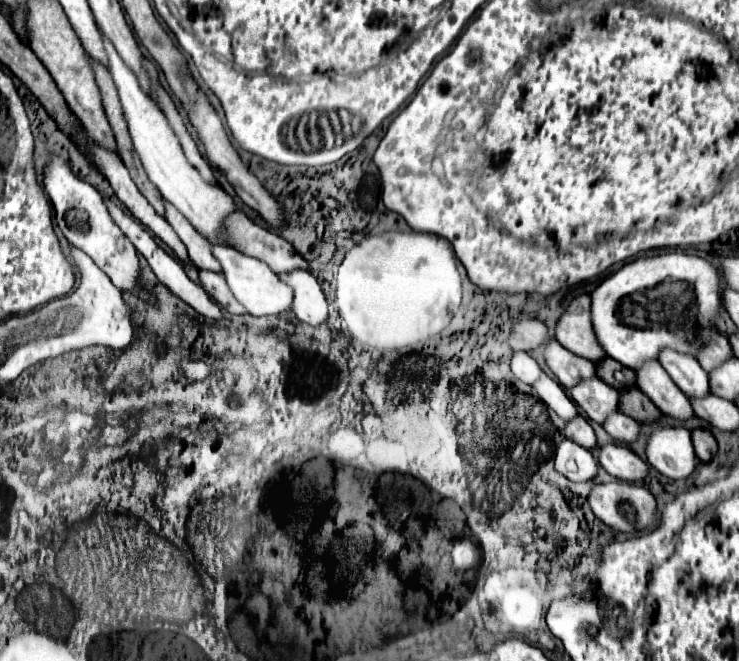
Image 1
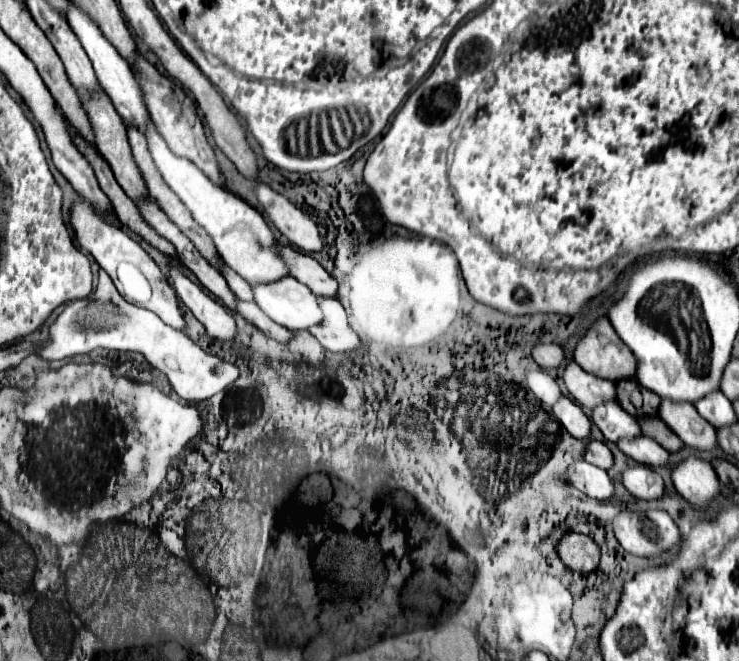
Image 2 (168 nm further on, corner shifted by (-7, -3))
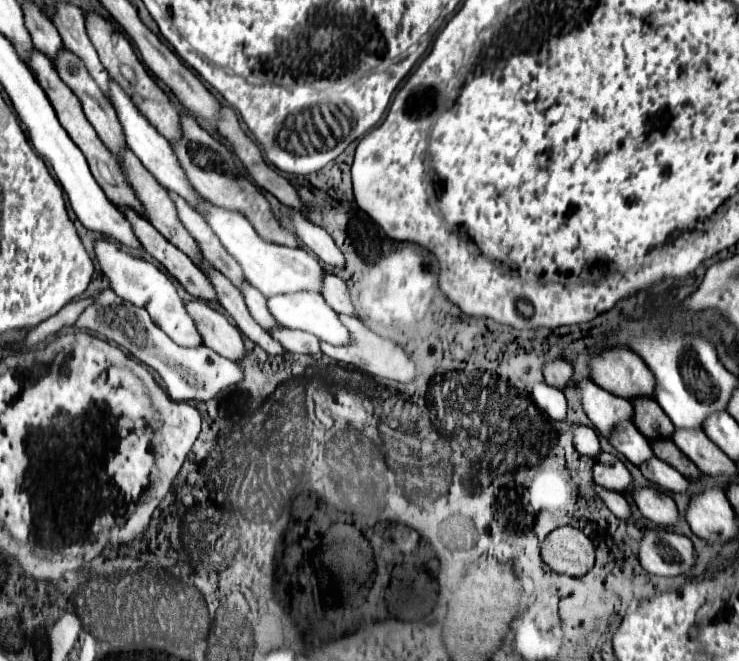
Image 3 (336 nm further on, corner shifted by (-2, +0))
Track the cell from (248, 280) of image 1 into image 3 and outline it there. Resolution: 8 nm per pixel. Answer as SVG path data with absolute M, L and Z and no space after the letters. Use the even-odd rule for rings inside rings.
M294 292L294 294L272 296L272 298L268 298L268 308L270 308L272 316L276 316L276 320L284 328L298 328L298 330L310 332L310 334L318 336L320 340L324 340L328 344L334 344L334 346L346 346L352 340L348 328L340 322L338 314L316 292Z

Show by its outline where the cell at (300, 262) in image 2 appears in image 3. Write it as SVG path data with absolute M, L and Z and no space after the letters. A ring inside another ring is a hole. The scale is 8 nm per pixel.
M326 274L324 276L324 288L322 288L322 296L324 300L330 304L332 310L336 310L338 314L348 314L348 316L356 316L354 304L350 300L350 292L348 286L342 278L334 276L334 274Z

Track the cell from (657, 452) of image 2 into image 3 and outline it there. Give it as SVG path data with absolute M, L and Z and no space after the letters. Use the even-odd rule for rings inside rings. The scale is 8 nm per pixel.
M652 458L646 464L642 464L640 472L644 474L646 480L658 484L662 490L668 490L674 494L682 494L682 492L690 490L690 482L676 468L672 468L670 464L666 464L658 458Z

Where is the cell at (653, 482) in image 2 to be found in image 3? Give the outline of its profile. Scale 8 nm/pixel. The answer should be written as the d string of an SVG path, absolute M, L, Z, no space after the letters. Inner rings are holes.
M640 488L640 490L634 490L632 496L640 512L656 526L672 528L678 522L678 516L680 516L678 508L668 494L658 492L656 488Z

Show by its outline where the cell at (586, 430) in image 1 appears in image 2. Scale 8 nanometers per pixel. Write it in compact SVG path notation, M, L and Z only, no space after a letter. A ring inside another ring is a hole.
M593 439L587 443L583 459L597 465L597 467L601 467L601 469L609 469L613 465L613 455L611 455L609 447L605 443L593 441Z

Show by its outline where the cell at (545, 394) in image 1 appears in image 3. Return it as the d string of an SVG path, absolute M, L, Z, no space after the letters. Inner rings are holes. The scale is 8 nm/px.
M574 426L574 446L580 456L592 458L592 460L596 460L602 454L600 444L598 444L598 436L588 426Z

